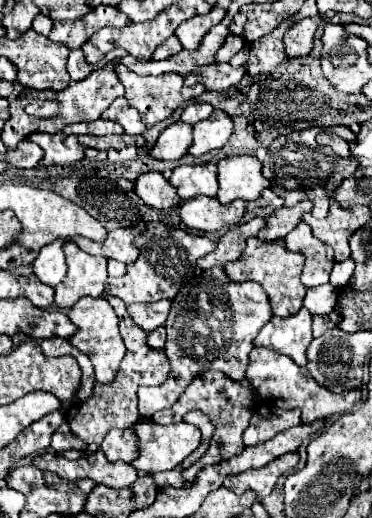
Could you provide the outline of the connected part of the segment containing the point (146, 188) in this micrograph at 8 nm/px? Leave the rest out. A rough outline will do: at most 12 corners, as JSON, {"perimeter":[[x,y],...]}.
{"perimeter":[[160,172],[140,174],[134,192],[152,208],[182,200]]}

